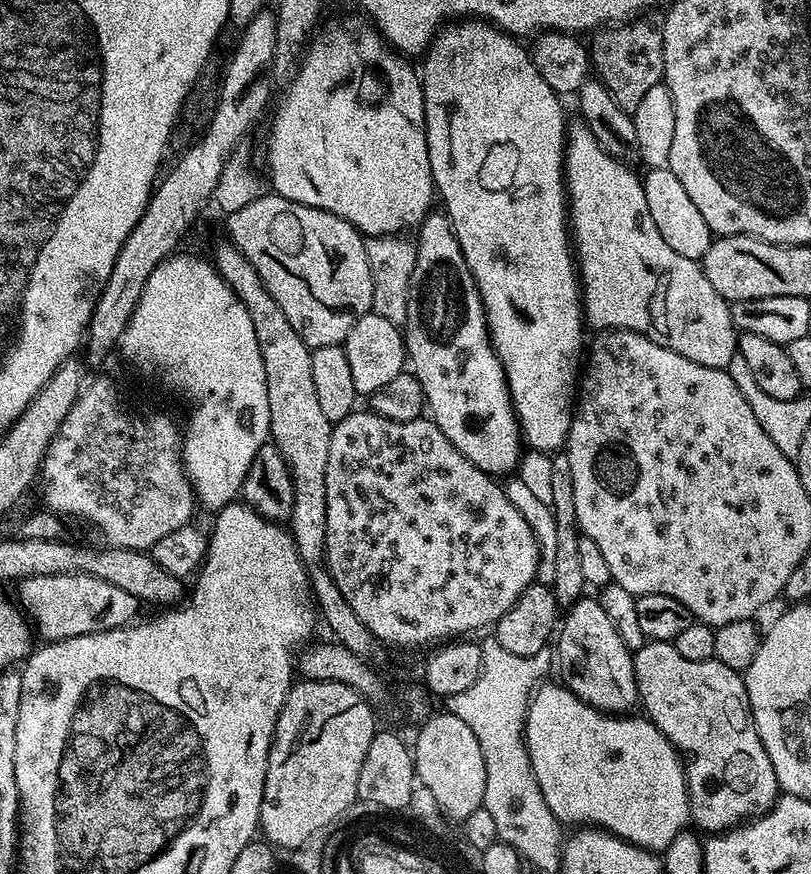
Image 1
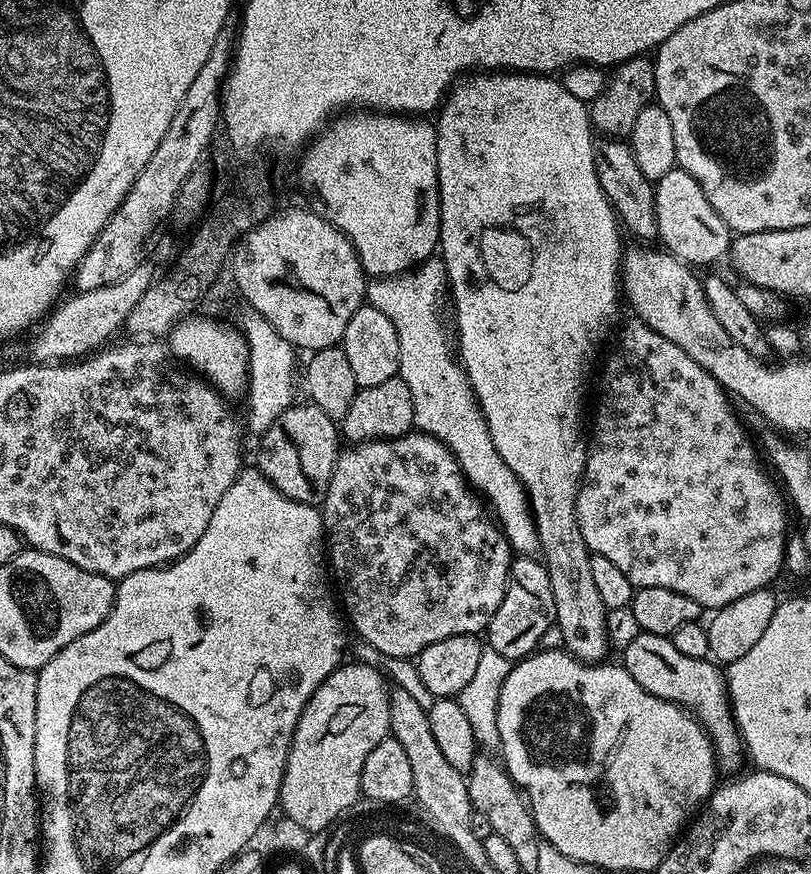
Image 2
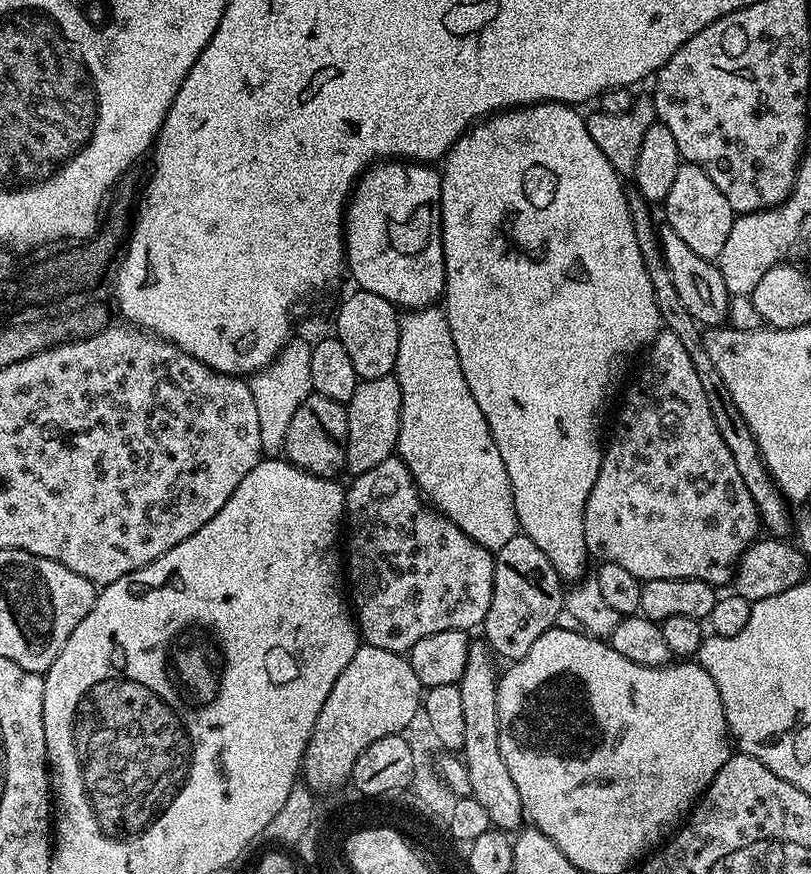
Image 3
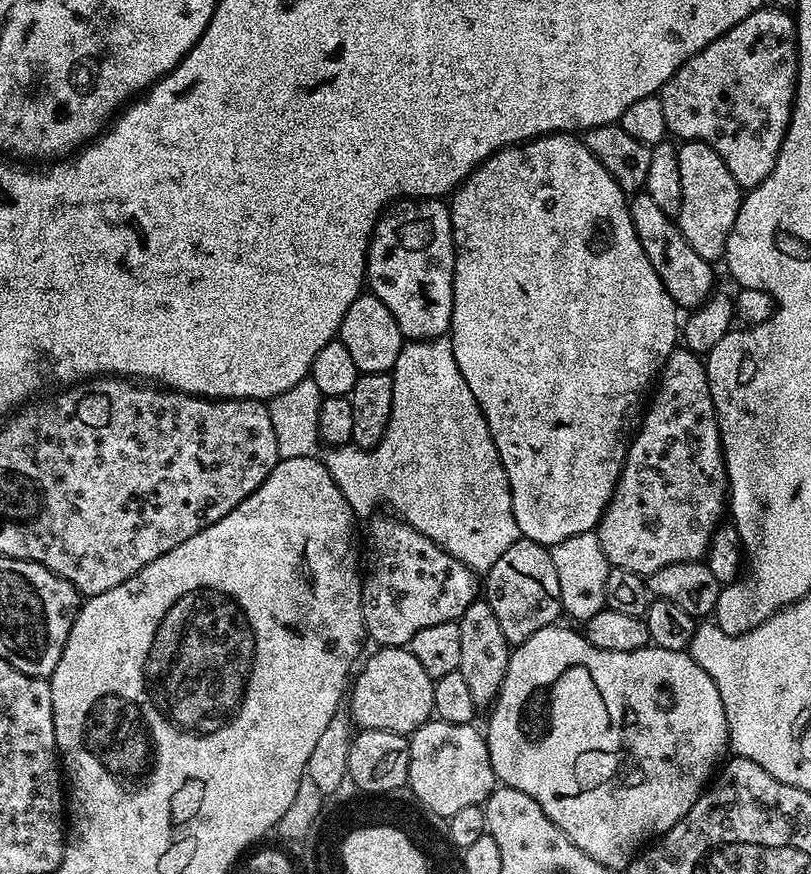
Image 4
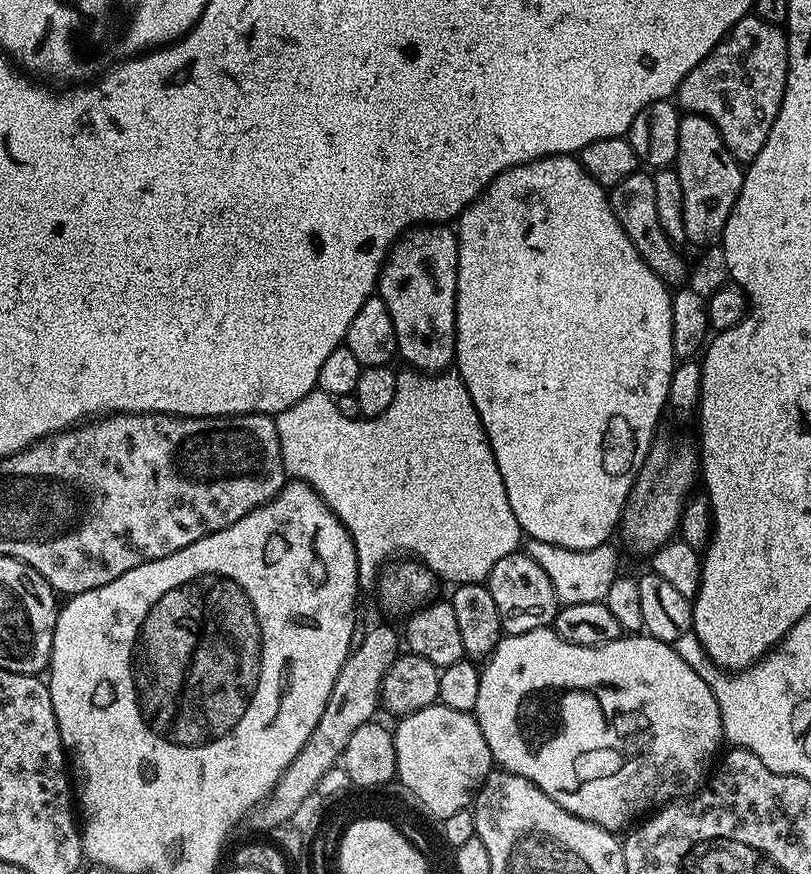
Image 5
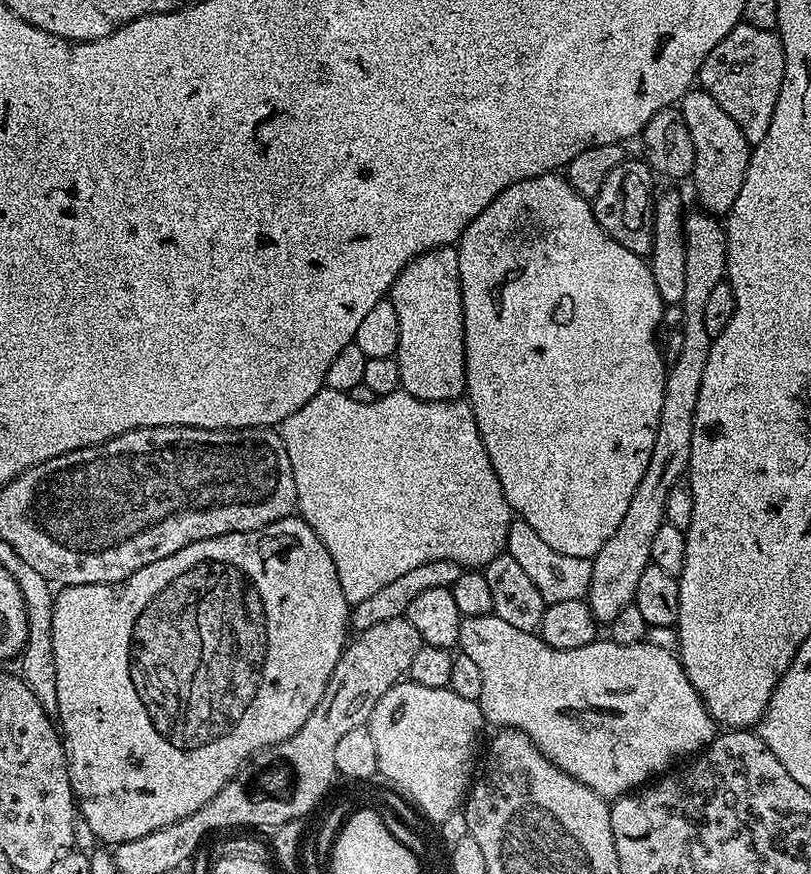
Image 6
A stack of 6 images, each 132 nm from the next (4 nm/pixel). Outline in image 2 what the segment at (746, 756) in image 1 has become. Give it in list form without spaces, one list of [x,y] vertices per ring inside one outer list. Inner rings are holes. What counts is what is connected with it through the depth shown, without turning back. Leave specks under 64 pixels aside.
[[[642,631],[636,635],[634,642],[630,642],[630,646],[622,649],[622,656],[622,667],[628,671],[630,678],[634,678],[634,682],[642,686],[642,690],[672,704],[679,704],[696,717],[697,723],[708,733],[712,751],[716,753],[716,763],[723,771],[725,768],[735,773],[735,768],[745,763],[744,742],[736,727],[728,681],[725,673],[711,659],[686,658],[686,654],[681,654],[669,637]]]

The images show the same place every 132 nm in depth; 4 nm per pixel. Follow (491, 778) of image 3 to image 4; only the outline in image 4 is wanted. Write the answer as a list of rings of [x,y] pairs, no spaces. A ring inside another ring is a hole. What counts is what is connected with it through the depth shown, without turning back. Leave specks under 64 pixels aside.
[[[478,598],[466,608],[458,621],[461,657],[457,672],[462,674],[469,693],[478,708],[489,707],[500,692],[500,686],[505,680],[506,666],[509,665],[511,647],[485,599]]]

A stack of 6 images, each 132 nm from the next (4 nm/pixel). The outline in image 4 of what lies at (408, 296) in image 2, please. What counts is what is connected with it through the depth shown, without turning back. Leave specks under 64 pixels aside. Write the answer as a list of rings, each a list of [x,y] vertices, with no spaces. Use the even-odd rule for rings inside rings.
[[[440,336],[437,340],[413,340],[405,343],[403,350],[398,354],[398,362],[394,362],[391,370],[392,385],[394,386],[394,402],[390,410],[390,422],[386,426],[386,434],[372,448],[357,448],[355,444],[349,442],[339,446],[332,446],[327,449],[328,453],[322,456],[326,470],[330,470],[330,478],[342,490],[342,498],[352,507],[353,513],[357,517],[368,518],[385,504],[385,509],[391,510],[399,519],[404,520],[414,530],[426,534],[442,550],[446,550],[458,562],[465,564],[470,571],[477,574],[486,574],[514,546],[516,540],[521,539],[518,530],[518,522],[514,522],[514,506],[512,505],[512,495],[510,494],[510,482],[506,478],[506,470],[502,466],[502,458],[498,454],[498,446],[494,446],[494,438],[488,429],[486,418],[470,391],[470,386],[466,386],[466,378],[462,378],[462,370],[458,370],[458,362],[454,362],[454,350],[452,341],[448,336]]]

